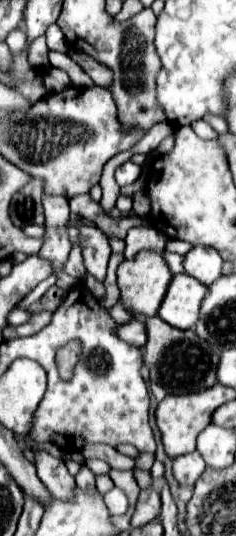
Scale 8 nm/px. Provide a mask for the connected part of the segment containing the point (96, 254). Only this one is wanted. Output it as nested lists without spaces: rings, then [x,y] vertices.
[[[80,224],[78,226],[78,246],[82,250],[86,270],[96,278],[104,280],[106,264],[112,254],[108,236],[102,234],[94,224]]]

